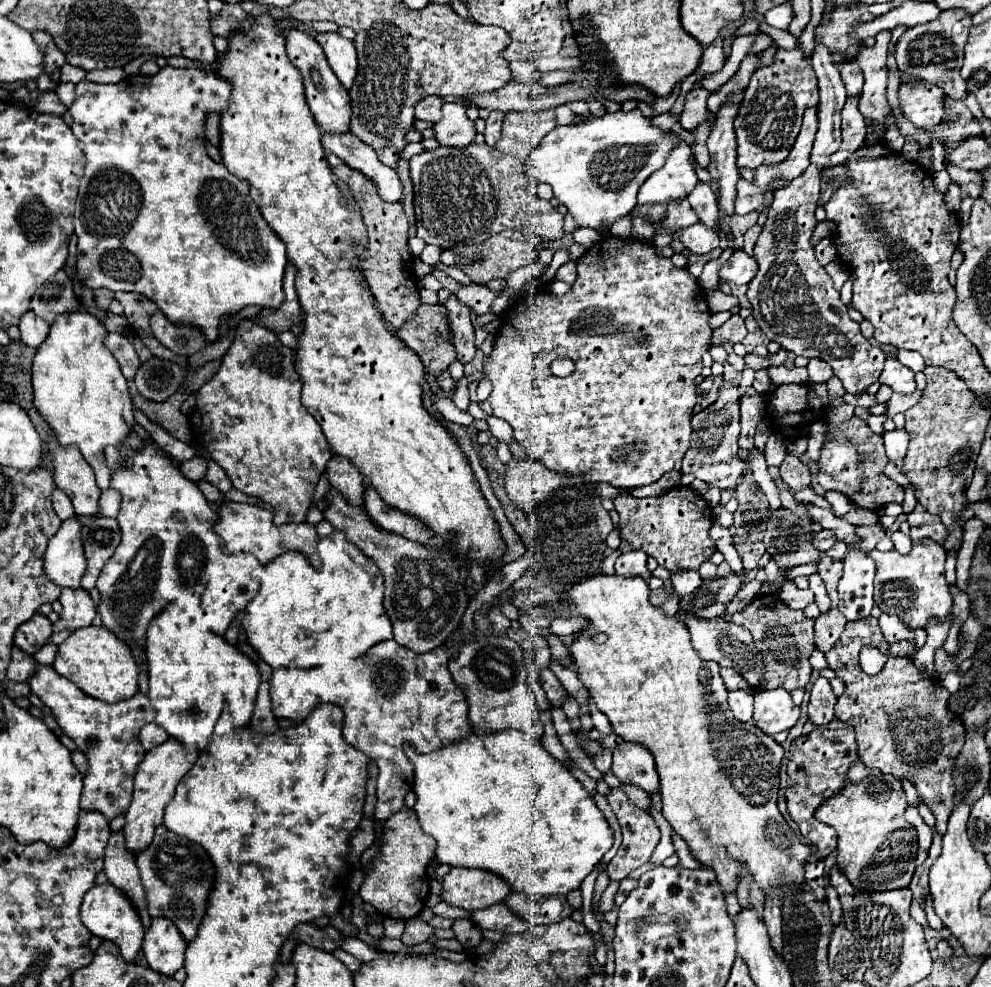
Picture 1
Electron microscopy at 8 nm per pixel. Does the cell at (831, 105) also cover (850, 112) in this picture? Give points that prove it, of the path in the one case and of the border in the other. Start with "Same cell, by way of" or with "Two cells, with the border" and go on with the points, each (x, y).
Two cells, with the border (829, 166), (830, 156), (832, 156), (832, 154), (834, 154), (835, 151), (838, 151), (838, 148), (842, 143), (841, 111), (849, 96)

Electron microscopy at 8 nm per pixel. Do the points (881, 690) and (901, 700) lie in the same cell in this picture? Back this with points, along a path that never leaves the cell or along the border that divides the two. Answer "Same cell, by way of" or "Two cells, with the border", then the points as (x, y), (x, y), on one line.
Same cell, by way of (892, 693)

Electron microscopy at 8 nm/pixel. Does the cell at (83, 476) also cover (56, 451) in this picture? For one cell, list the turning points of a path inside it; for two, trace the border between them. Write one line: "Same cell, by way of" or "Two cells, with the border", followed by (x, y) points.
Same cell, by way of (66, 467)

